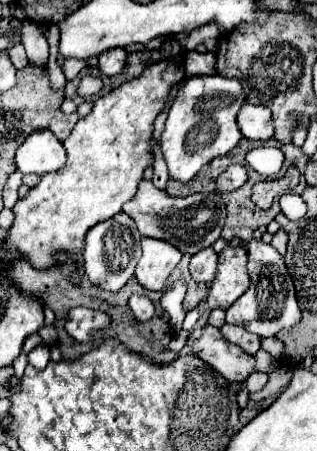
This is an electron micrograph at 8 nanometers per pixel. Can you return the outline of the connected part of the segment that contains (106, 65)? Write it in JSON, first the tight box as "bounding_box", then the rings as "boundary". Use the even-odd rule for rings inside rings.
{"bounding_box":[98,48,128,76],"boundary":[[[112,48],[104,54],[98,56],[98,68],[102,74],[106,76],[114,76],[114,74],[120,74],[122,68],[126,66],[126,56],[128,56],[128,50],[126,48]]]}

